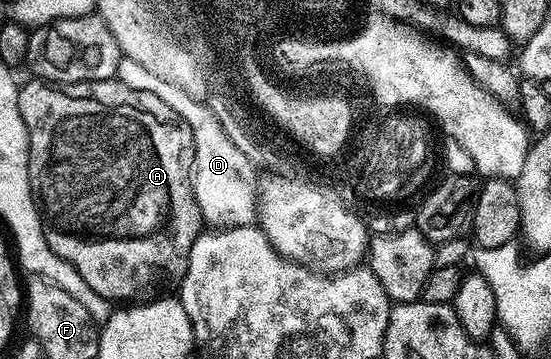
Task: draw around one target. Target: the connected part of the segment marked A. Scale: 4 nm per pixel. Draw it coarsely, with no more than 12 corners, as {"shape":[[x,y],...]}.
{"shape":[[125,84],[19,85],[43,234],[108,303],[205,229],[194,133]]}

